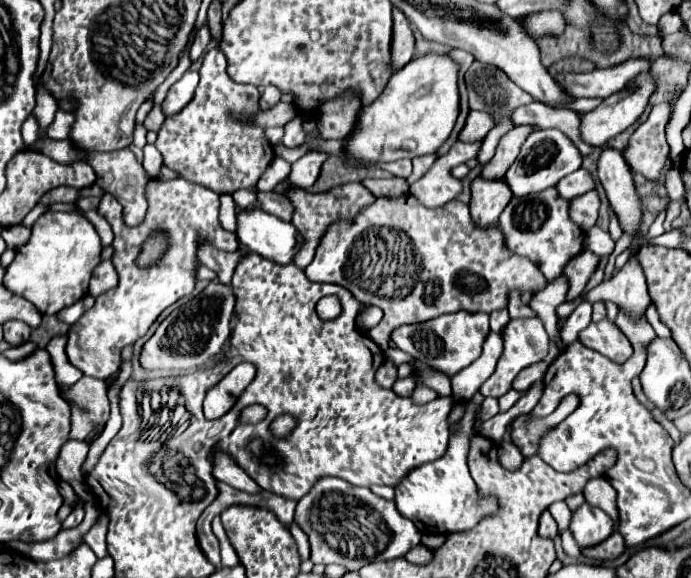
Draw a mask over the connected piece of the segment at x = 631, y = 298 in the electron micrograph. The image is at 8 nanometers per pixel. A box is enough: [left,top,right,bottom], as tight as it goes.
[587,252,651,316]

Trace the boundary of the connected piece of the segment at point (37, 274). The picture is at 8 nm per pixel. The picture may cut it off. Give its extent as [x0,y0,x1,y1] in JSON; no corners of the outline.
[3,212,101,314]

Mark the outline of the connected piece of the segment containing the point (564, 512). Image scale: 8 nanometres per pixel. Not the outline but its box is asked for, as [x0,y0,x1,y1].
[549,502,571,532]

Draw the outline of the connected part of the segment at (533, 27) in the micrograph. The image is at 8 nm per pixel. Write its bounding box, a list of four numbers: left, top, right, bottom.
[525,12,563,36]

